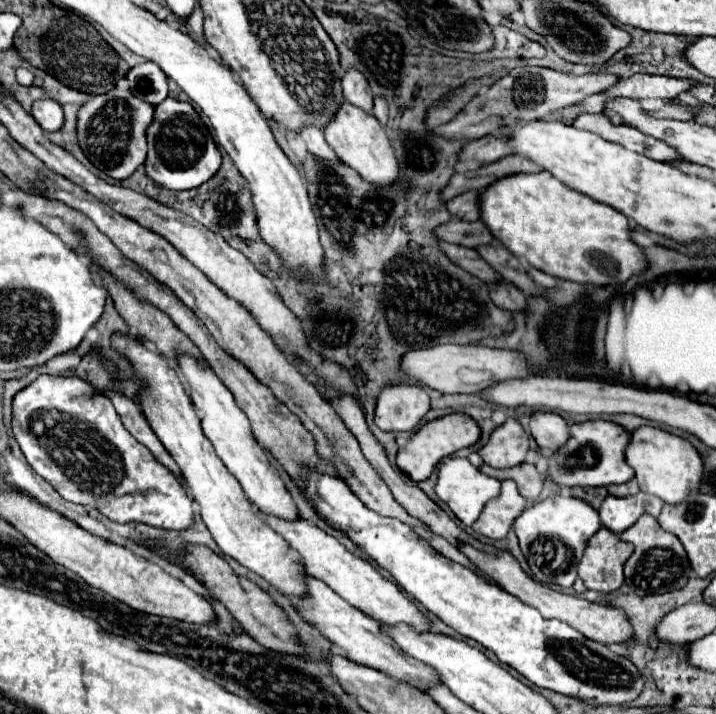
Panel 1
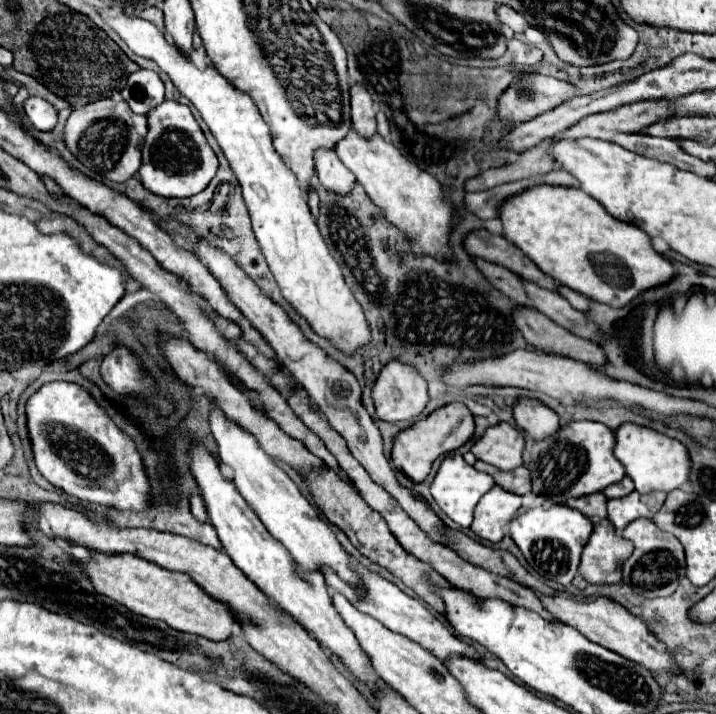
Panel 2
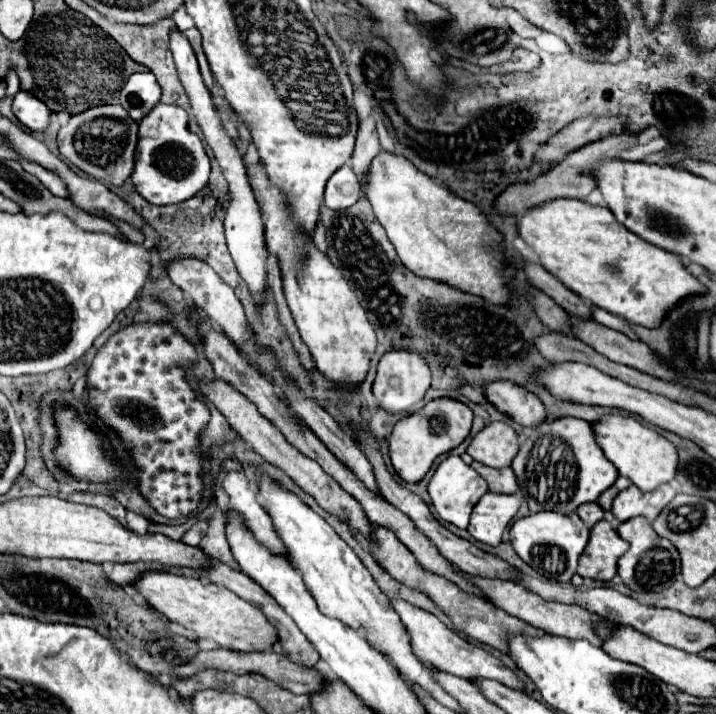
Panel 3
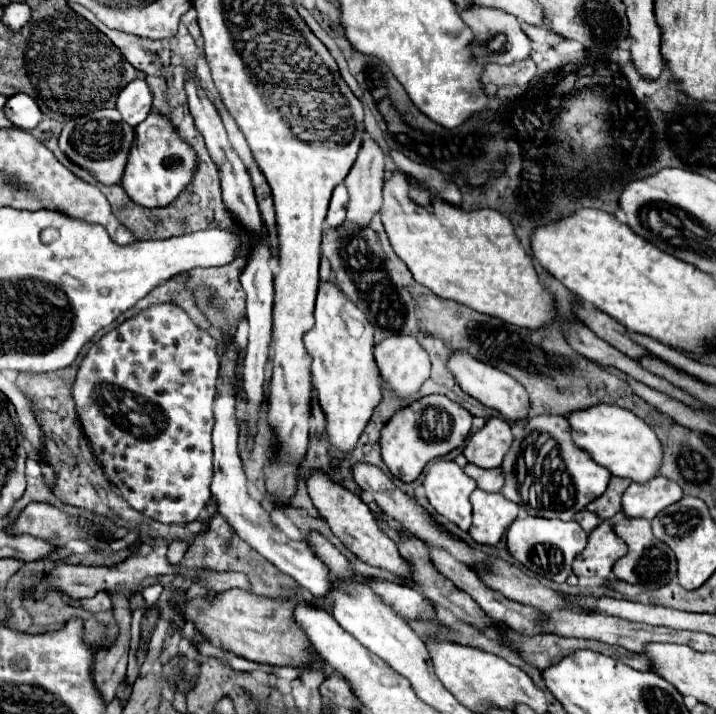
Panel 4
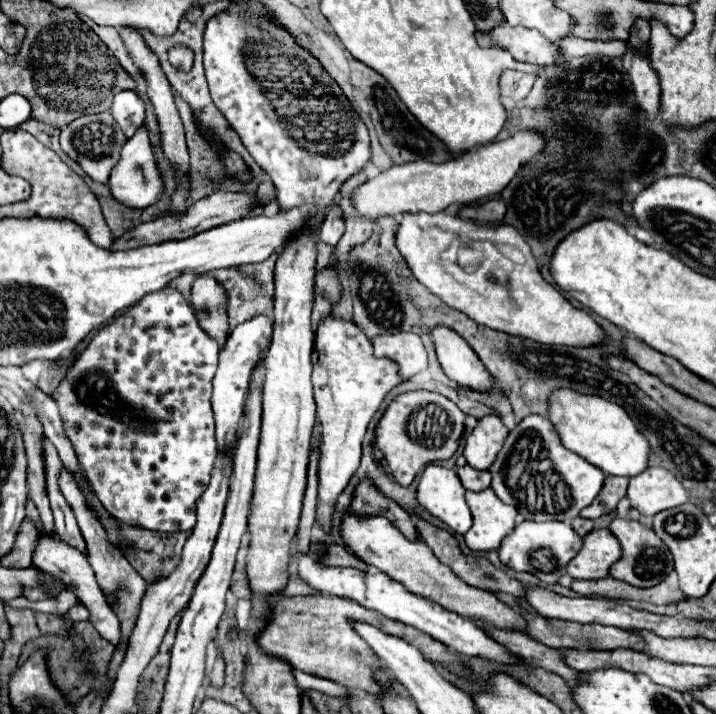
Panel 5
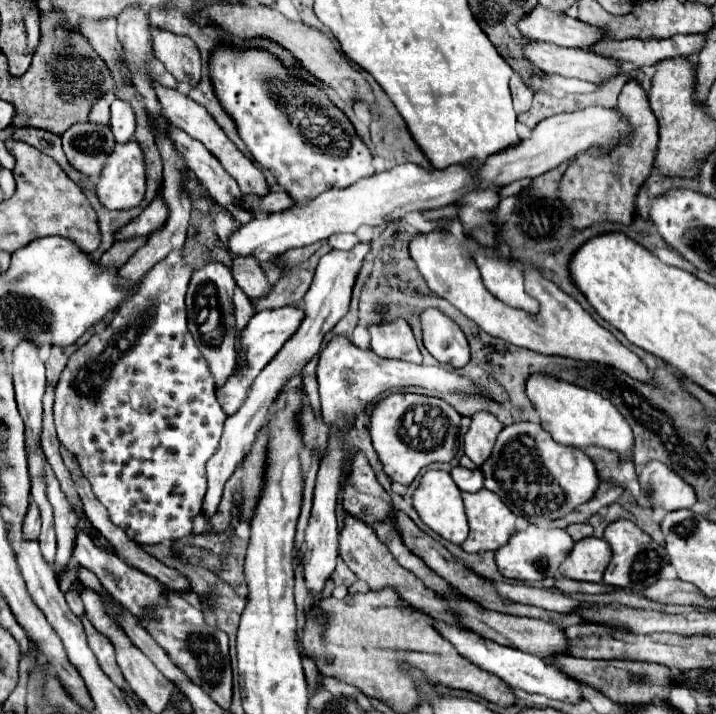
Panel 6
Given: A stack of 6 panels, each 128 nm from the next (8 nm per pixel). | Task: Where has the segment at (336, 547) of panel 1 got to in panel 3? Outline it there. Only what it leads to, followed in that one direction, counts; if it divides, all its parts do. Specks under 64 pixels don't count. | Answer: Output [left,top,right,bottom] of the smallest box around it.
[392,600,524,692]

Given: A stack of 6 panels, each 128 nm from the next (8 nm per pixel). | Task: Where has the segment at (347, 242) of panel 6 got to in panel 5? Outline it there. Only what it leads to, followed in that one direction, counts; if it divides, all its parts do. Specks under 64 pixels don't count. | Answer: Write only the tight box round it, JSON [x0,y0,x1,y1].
[320,210,344,246]

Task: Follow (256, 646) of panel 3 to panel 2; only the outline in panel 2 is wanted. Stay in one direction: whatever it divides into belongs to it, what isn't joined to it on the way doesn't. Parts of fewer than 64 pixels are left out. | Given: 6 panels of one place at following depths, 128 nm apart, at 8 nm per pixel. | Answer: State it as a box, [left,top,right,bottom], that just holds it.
[84,552,238,642]

